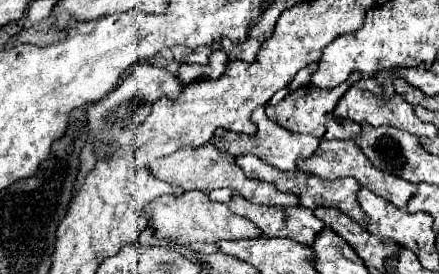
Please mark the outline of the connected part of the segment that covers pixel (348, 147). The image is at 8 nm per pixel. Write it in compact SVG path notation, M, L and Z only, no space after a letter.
M321 140L321 152L317 152L317 156L313 156L313 160L301 160L299 170L307 172L307 174L315 174L323 180L337 180L337 178L351 176L361 186L369 188L377 196L383 196L385 200L389 200L397 208L405 208L407 202L411 200L411 196L417 192L415 184L409 184L409 182L401 180L399 176L381 172L379 168L369 164L365 154L361 152L361 148L357 148L357 144L353 140Z

